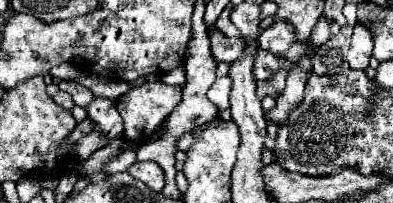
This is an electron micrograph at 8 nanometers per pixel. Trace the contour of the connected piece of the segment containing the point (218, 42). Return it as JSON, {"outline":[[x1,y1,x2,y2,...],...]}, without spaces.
{"outline":[[214,29,210,33,210,45,212,45,212,53,218,61,226,61,226,63,234,63,246,49,246,43,242,39,228,39,224,37,218,29]]}

